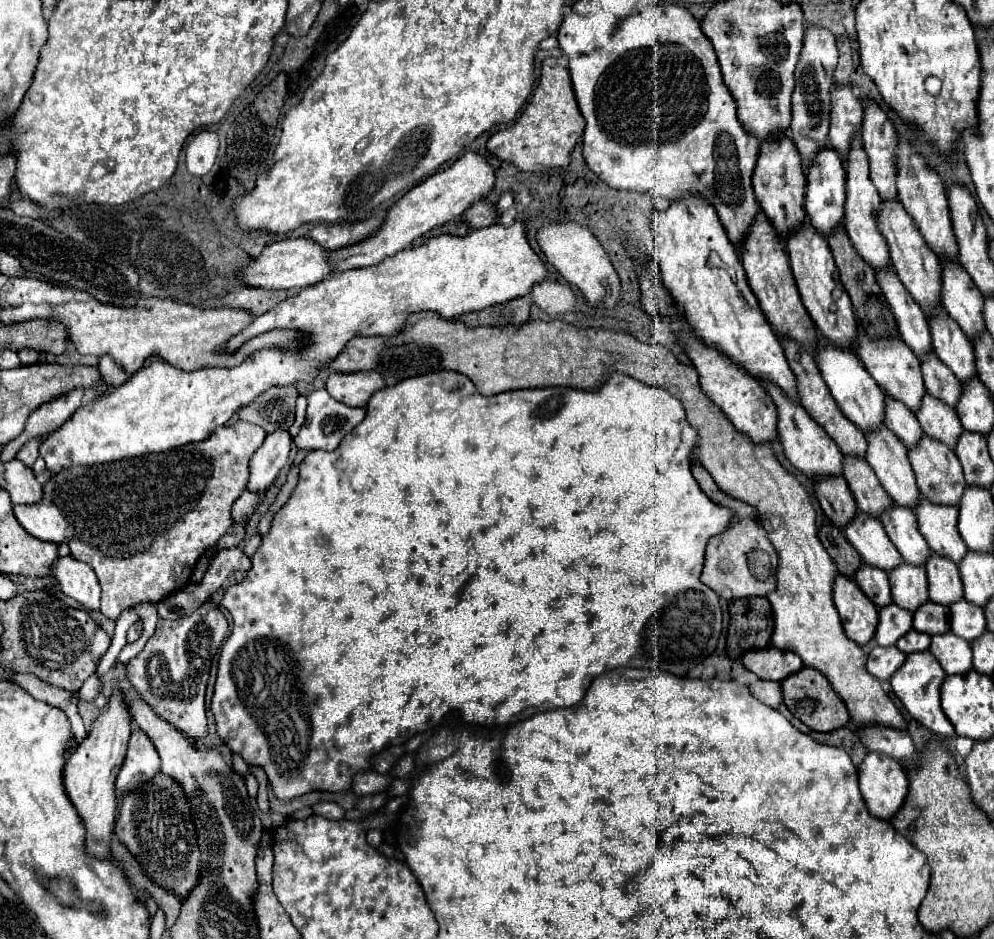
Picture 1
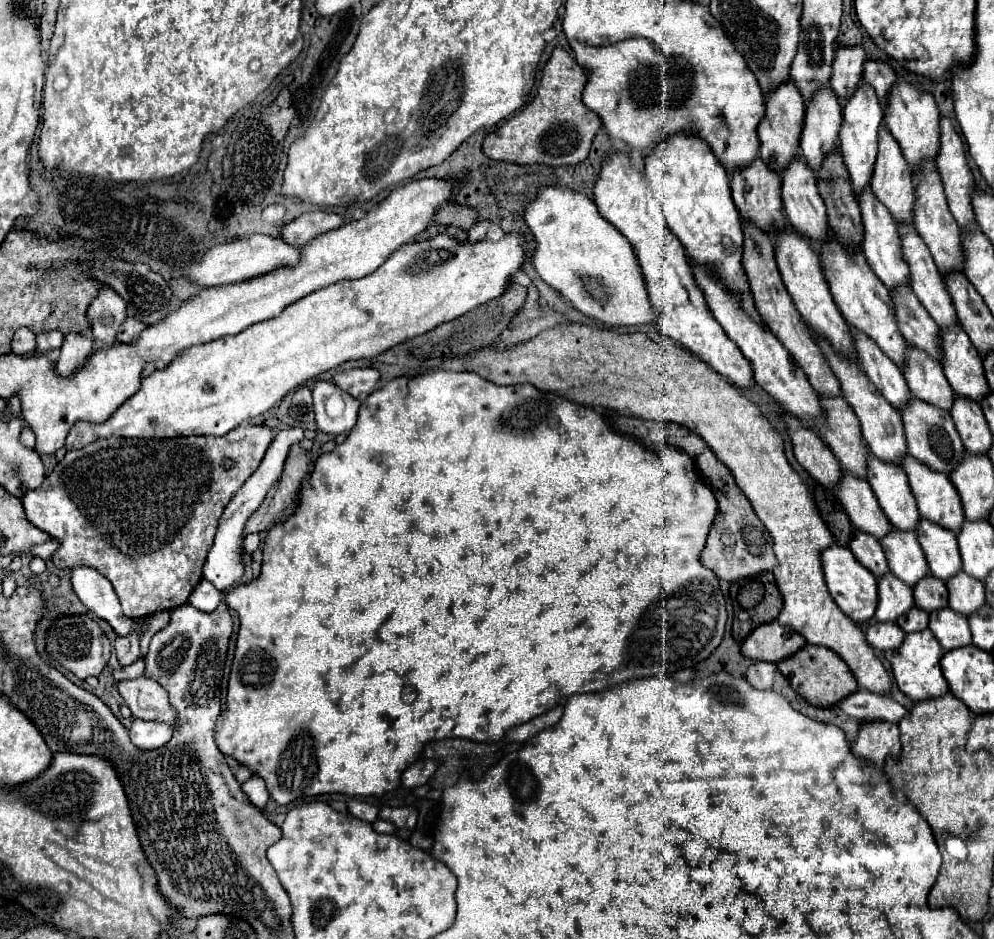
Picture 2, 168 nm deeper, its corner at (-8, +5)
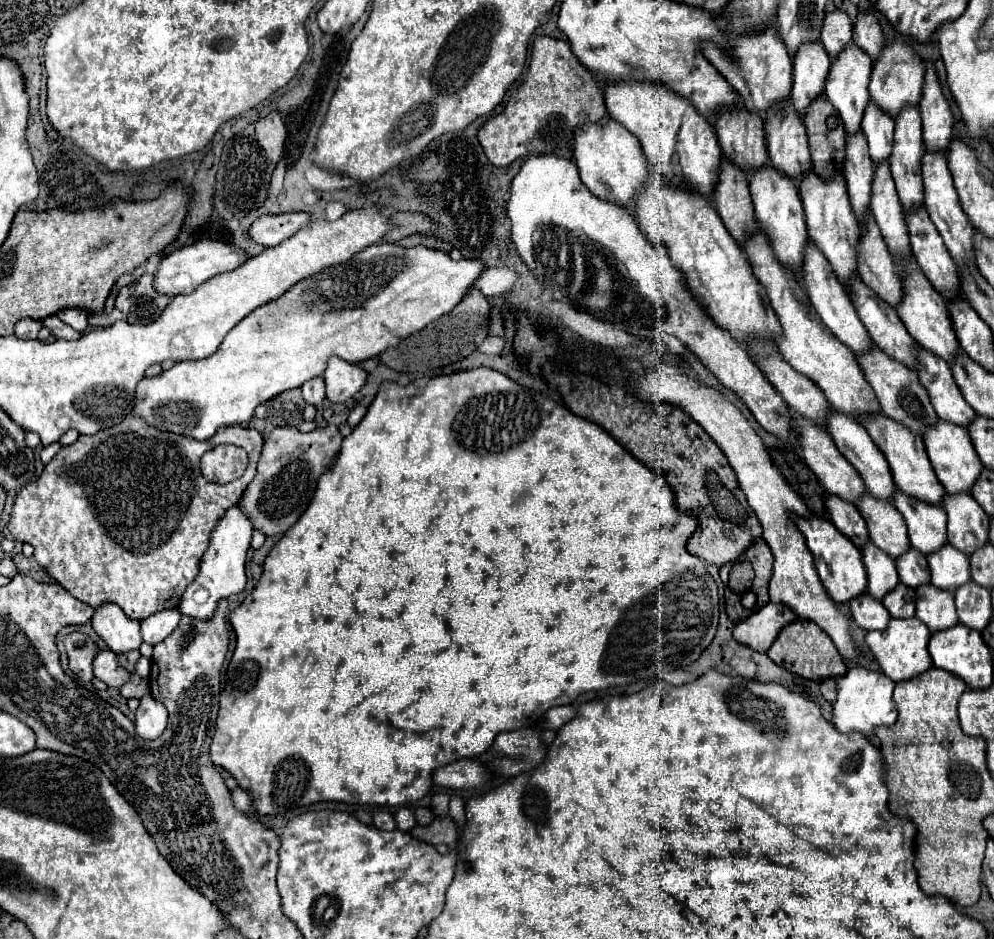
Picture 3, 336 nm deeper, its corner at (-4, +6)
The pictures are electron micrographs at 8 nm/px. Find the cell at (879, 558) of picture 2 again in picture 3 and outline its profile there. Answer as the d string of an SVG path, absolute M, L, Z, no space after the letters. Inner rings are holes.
M830 496L826 500L826 510L828 510L828 516L834 522L834 526L844 536L848 536L854 542L854 546L864 548L870 542L866 522L864 522L864 518L856 506L852 506L852 504L836 498L836 496Z

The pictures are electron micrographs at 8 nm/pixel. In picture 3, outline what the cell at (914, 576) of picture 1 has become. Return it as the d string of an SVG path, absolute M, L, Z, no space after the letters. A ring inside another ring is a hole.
M866 494L862 502L858 502L858 510L864 516L870 532L870 540L886 552L890 558L900 558L910 550L910 540L906 538L906 522L894 504L882 502Z

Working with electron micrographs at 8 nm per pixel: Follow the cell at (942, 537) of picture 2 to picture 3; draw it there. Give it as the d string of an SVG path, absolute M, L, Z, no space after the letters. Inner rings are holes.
M900 490L894 494L894 506L904 516L908 526L910 544L924 556L934 554L946 546L946 512L938 506L926 506L924 502L914 502L906 498Z

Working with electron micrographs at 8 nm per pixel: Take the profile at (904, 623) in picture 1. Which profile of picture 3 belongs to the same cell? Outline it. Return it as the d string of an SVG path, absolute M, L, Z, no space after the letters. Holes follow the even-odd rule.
M872 542L862 550L862 560L868 574L868 594L882 602L882 598L900 584L896 562L890 560L890 556L878 550Z

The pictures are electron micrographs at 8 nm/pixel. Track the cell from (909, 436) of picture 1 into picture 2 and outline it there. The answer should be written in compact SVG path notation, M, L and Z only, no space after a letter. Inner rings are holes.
M850 327L850 331L854 337L854 351L864 373L878 387L878 391L892 403L892 407L906 407L910 389L906 387L900 367L890 363L890 357L886 357L870 337L866 337L860 331L854 331L854 327Z

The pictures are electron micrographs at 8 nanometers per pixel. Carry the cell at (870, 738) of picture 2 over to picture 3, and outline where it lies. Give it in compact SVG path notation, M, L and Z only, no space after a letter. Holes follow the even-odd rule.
M854 666L848 670L844 678L836 678L838 698L834 702L834 726L842 734L860 732L864 736L872 736L880 726L894 726L896 710L892 706L892 690L894 682L878 672L870 672L862 666Z

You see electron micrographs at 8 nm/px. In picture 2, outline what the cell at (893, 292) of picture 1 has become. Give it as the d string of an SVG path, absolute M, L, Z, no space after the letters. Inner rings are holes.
M868 185L862 195L858 197L860 201L860 211L862 211L862 225L864 225L864 239L862 239L862 249L864 255L870 263L870 267L874 269L874 273L882 279L882 283L886 283L886 287L892 291L896 287L908 285L910 277L908 277L908 267L906 261L902 261L900 255L900 239L898 239L898 227L890 215L890 211L874 197L872 187Z

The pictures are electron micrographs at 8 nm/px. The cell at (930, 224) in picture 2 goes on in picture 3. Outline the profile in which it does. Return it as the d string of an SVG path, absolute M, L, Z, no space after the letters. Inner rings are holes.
M908 106L902 110L902 114L896 120L894 130L894 150L890 156L890 172L896 182L896 190L900 196L900 202L906 212L914 212L918 208L924 208L924 184L922 184L922 158L924 158L924 142L922 142L922 124L920 124L920 112L914 106Z

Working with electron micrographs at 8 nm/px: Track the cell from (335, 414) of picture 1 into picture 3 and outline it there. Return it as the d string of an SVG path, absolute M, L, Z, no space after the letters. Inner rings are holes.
M312 378L308 382L304 382L302 386L302 396L308 404L322 408L326 402L326 392L324 392L324 378Z

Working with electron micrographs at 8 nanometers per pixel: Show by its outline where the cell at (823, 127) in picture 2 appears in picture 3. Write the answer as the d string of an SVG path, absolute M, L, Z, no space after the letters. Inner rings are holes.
M806 44L802 50L798 50L798 58L794 58L792 104L800 118L804 118L806 108L824 94L828 72L830 58L820 44Z

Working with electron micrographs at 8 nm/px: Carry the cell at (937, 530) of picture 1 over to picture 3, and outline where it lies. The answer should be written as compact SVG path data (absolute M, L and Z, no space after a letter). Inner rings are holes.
M884 414L866 416L866 418L860 420L860 424L866 426L866 430L872 436L872 440L876 442L876 446L884 452L884 456L886 456L886 460L890 464L890 470L892 470L896 486L904 494L908 494L910 498L916 498L920 502L926 502L926 504L942 508L942 502L946 498L946 490L940 484L936 472L932 470L932 464L930 464L926 448L924 448L924 440L918 438L916 434L912 434L910 430L906 430L902 424L886 418Z

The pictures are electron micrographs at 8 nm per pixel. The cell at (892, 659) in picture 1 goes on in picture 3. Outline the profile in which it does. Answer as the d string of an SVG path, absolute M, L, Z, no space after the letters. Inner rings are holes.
M864 594L862 598L856 598L854 602L850 602L850 610L852 610L852 618L854 622L864 628L866 632L870 630L886 630L888 622L890 622L890 614L888 610L882 606L882 602L870 598L868 594Z

